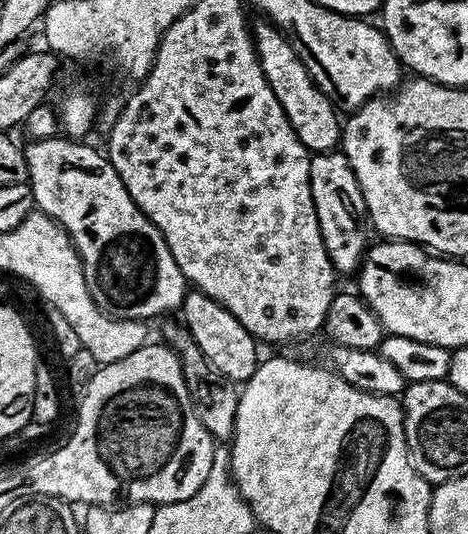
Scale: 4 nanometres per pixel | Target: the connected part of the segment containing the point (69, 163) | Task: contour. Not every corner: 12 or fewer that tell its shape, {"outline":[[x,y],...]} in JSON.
{"outline":[[58,134],[23,148],[35,208],[93,302],[151,322],[189,291],[111,161]]}

